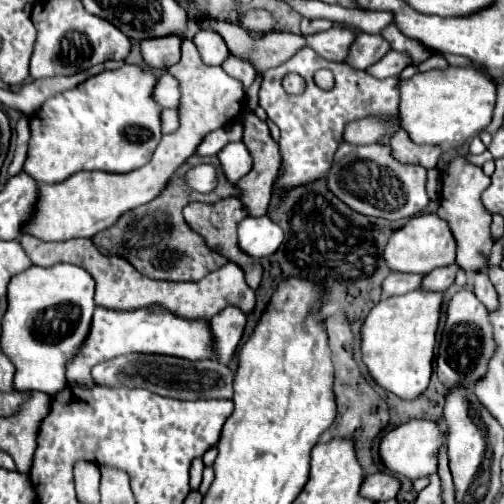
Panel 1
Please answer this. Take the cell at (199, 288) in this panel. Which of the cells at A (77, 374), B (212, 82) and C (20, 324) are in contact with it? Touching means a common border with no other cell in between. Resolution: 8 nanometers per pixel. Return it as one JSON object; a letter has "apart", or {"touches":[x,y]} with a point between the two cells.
{"A":{"touches":[154,305]},"B":{"touches":[56,241]},"C":{"touches":[80,267]}}

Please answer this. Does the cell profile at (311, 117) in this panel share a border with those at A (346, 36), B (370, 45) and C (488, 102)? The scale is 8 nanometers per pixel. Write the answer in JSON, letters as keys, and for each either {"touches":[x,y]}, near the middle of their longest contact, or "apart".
{"A":{"touches":[324,57]},"B":{"touches":[354,67]},"C":{"touches":[399,96]}}

